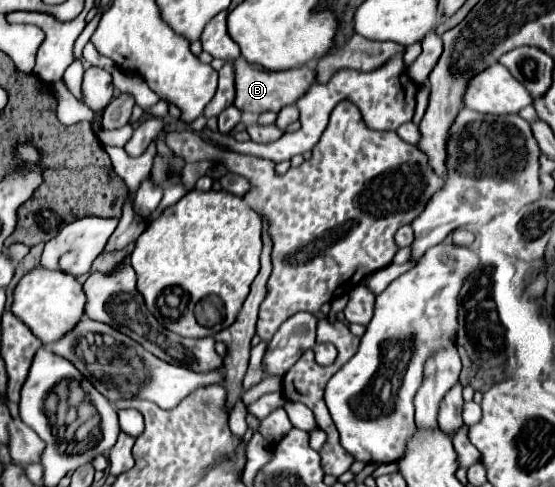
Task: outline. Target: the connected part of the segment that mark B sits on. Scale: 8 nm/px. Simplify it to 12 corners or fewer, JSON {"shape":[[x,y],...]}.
{"shape":[[236,59],[234,107],[278,113],[316,83],[316,71],[268,71]]}

